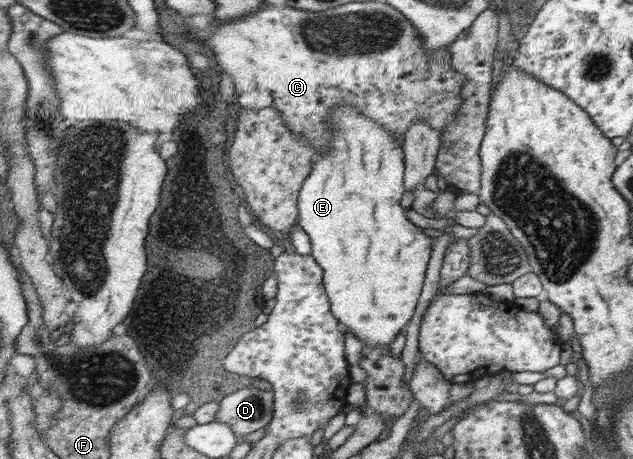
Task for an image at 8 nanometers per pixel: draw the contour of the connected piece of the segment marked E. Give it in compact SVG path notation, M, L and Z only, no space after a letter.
M343 104L337 105L337 108L331 112L330 122L332 123L332 141L326 147L326 151L318 151L317 158L314 160L313 172L311 176L305 180L300 196L298 199L298 208L300 216L298 217L299 225L311 236L313 244L312 254L319 262L319 265L324 269L324 283L326 286L327 295L330 297L330 304L335 318L352 331L363 343L368 347L385 347L389 346L397 339L397 335L401 331L405 331L409 323L416 315L416 307L422 296L423 288L426 283L426 272L430 266L430 259L433 255L433 243L435 239L425 235L421 228L417 227L409 221L407 217L407 209L401 207L401 199L405 195L406 190L406 165L403 139L395 138L386 127L380 125L376 121L362 115L359 108Z

